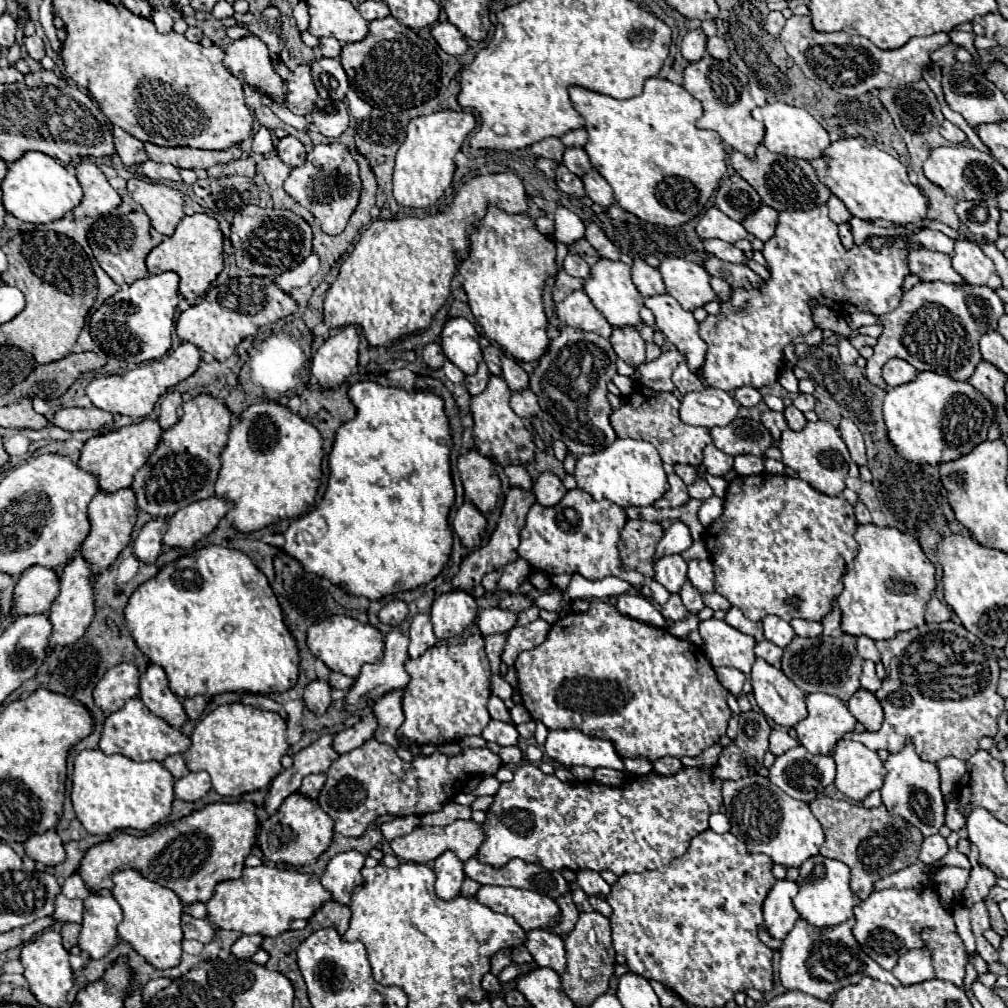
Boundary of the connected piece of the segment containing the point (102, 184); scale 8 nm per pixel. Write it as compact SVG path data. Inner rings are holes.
M80 162L76 168L76 178L84 190L82 202L74 208L74 218L80 220L84 216L102 216L120 206L118 192L108 184L106 176L94 162Z

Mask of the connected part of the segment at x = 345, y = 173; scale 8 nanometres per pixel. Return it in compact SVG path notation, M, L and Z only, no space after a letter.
M334 142L334 144L314 146L312 152L308 152L306 162L298 168L292 168L290 176L284 182L284 188L298 204L302 204L314 214L314 218L320 222L326 234L334 236L346 228L348 218L358 206L362 182L358 176L358 166L350 156L350 152L346 150L346 146Z

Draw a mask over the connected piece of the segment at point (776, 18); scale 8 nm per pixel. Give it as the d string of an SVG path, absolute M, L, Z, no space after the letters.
M770 12L768 18L766 18L766 22L764 22L764 28L766 28L766 32L770 32L772 36L778 36L780 30L784 28L784 22L786 22L786 18L782 16L782 12Z

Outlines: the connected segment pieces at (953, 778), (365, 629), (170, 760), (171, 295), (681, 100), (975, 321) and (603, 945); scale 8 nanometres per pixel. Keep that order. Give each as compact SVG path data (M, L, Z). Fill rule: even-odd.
M948 756L938 762L938 770L940 770L940 788L942 788L944 804L948 806L948 796L952 794L952 790L958 786L962 776L966 774L966 762Z
M332 616L332 618L326 618L318 624L312 624L308 628L306 644L308 644L310 652L318 660L322 660L332 672L346 674L350 678L356 678L364 664L378 662L382 658L382 652L384 652L382 634L374 626L362 624L362 622L348 618L348 616Z
M174 754L174 756L168 756L164 762L162 762L162 766L178 780L178 778L182 778L182 776L186 776L188 774L188 768L186 768L186 764L184 764L184 758L180 756L180 754Z
M164 272L144 280L136 280L130 286L122 286L120 292L110 296L92 316L90 334L96 346L128 364L142 364L162 358L172 346L174 316L178 308L178 276Z
M654 76L646 80L644 92L636 98L616 100L586 88L570 86L570 100L576 112L586 120L588 142L584 150L592 162L592 168L612 186L614 200L620 208L644 222L668 228L682 226L700 216L708 198L714 194L722 176L726 174L726 152L722 138L716 132L696 128L696 120L704 110L692 94L688 94L682 86Z
M918 282L902 296L900 306L894 312L878 316L882 334L878 336L872 358L866 362L866 378L876 388L886 390L882 366L890 358L902 358L918 372L928 370L956 380L968 380L980 362L980 336L996 330L1002 314L1004 302L986 286Z
M600 912L580 914L574 930L562 936L566 948L566 972L562 974L562 988L576 1006L590 1006L598 996L606 994L608 980L614 974L614 948L610 938L610 920Z

